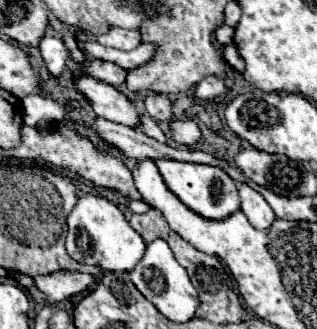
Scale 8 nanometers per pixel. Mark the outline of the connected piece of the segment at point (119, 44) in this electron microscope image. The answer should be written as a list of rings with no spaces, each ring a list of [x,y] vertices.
[[[111,26],[107,34],[97,36],[97,42],[103,46],[119,48],[119,50],[133,50],[141,44],[141,32],[139,30],[127,30],[119,26]]]

